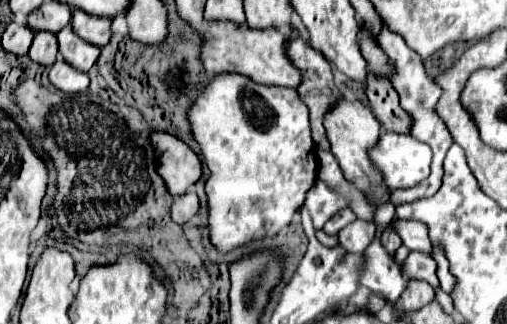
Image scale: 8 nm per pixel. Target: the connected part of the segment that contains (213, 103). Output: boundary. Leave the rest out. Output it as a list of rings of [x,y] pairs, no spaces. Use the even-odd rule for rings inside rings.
[[[242,75],[212,77],[202,97],[190,109],[194,139],[200,143],[210,175],[206,179],[208,195],[208,231],[210,243],[222,255],[246,247],[252,241],[276,237],[288,227],[294,215],[304,205],[306,193],[316,181],[316,153],[308,121],[308,107],[302,103],[296,89],[264,87]]]

